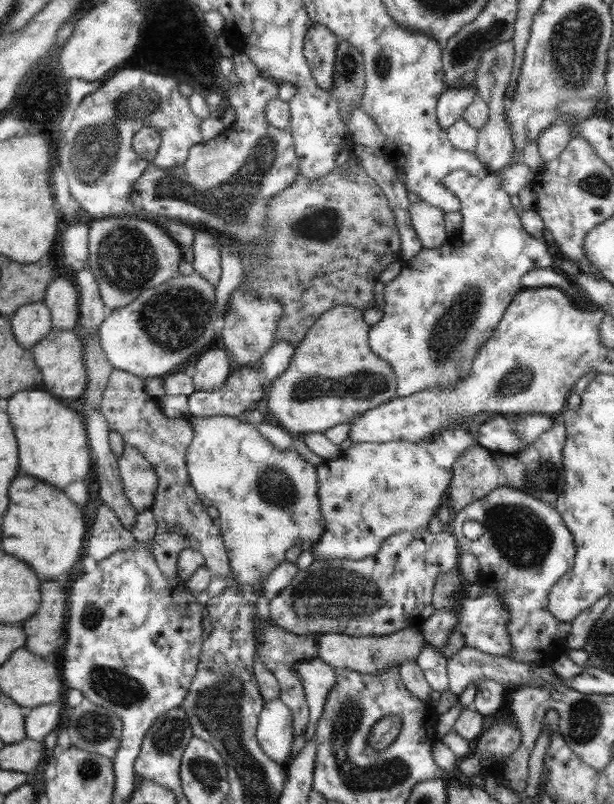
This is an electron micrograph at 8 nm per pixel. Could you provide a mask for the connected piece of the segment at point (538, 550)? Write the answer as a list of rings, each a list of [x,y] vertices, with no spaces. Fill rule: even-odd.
[[[498,487],[491,490],[484,498],[471,502],[454,514],[450,530],[457,538],[460,551],[476,556],[480,564],[478,584],[482,588],[495,588],[505,602],[509,612],[507,631],[511,642],[511,655],[506,657],[516,662],[550,665],[553,660],[566,654],[569,649],[566,640],[570,635],[571,623],[560,622],[549,611],[549,592],[556,582],[572,568],[576,547],[572,533],[553,505],[512,487]],[[466,520],[476,520],[478,524],[482,524],[484,534],[479,539],[472,540],[464,537],[462,524]]]

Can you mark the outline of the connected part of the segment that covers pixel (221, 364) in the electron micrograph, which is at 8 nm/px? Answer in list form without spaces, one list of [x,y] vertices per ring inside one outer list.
[[[208,348],[194,366],[196,370],[193,377],[195,391],[218,390],[230,376],[233,367],[230,352],[226,348]]]

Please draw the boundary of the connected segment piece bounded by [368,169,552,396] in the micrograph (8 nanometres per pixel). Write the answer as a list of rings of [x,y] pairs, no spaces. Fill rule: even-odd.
[[[458,169],[443,178],[443,185],[461,201],[463,223],[459,232],[443,246],[423,248],[410,260],[402,261],[398,276],[384,287],[384,316],[378,324],[369,326],[368,343],[372,352],[394,370],[397,396],[410,396],[435,384],[441,388],[453,386],[464,379],[470,373],[474,356],[498,327],[512,298],[522,290],[522,277],[528,271],[552,266],[546,241],[536,240],[524,230],[498,175],[471,178]]]

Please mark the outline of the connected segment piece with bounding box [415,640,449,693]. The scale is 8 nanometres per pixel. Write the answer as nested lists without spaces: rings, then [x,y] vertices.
[[[425,640],[419,656],[415,658],[416,664],[422,669],[428,684],[432,690],[442,693],[449,690],[449,678],[447,675],[447,658]]]

